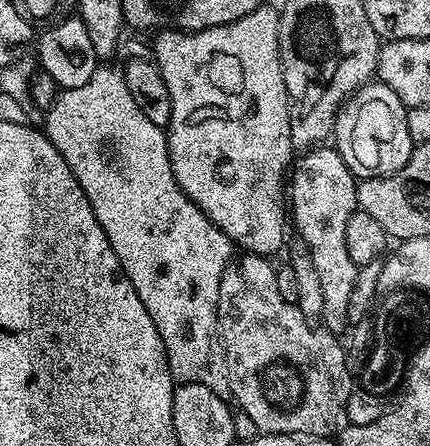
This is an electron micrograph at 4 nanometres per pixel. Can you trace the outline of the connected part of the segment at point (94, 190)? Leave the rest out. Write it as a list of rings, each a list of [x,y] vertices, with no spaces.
[[[99,67],[93,72],[91,79],[87,79],[87,83],[83,83],[83,87],[61,89],[44,117],[43,132],[45,136],[49,137],[53,146],[61,152],[67,167],[71,167],[79,187],[83,187],[83,195],[87,195],[87,203],[91,203],[91,211],[95,211],[95,219],[99,219],[99,227],[103,227],[103,231],[111,243],[111,251],[115,251],[121,264],[121,270],[127,275],[131,287],[135,287],[135,295],[139,295],[143,307],[147,307],[147,315],[151,315],[151,323],[155,323],[155,331],[159,331],[159,339],[163,339],[167,363],[174,382],[205,384],[209,385],[211,391],[224,394],[229,384],[229,372],[225,362],[225,349],[221,346],[221,336],[217,334],[217,300],[219,299],[219,279],[223,275],[225,264],[234,256],[235,246],[228,235],[219,227],[215,227],[215,223],[211,223],[211,219],[207,219],[207,215],[179,187],[177,176],[171,167],[169,138],[166,130],[160,125],[151,123],[151,119],[147,119],[147,115],[143,115],[143,111],[139,111],[139,103],[135,103],[131,91],[127,91],[125,75],[120,68]]]

